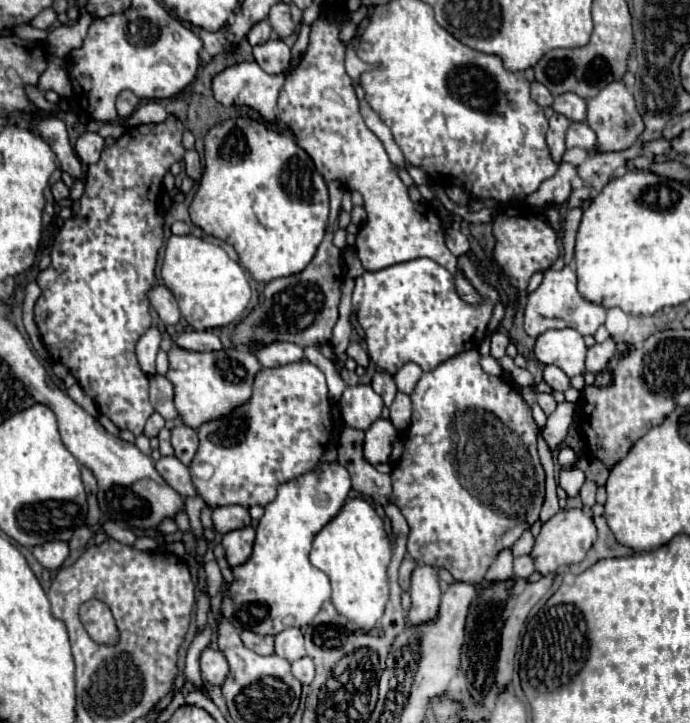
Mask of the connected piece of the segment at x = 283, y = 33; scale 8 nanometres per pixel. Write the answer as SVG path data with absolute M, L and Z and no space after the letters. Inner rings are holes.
M283 1L277 3L275 7L271 7L267 19L269 19L273 31L275 31L281 39L289 37L289 35L295 31L295 25L293 25L293 21L291 21L291 13L289 13L289 5L285 5Z

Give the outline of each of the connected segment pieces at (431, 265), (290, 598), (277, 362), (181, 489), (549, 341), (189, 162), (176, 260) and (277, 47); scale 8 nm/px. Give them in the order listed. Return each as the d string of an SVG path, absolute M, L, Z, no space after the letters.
M467 255L459 257L459 269L483 297L483 303L465 303L455 289L453 275L433 259L425 257L379 271L365 271L355 279L353 311L359 325L365 329L369 357L379 369L395 375L401 365L413 361L423 371L431 371L461 351L479 349L485 339L491 307L499 295L489 287L487 279L481 281L477 277L475 265Z
M339 463L317 465L313 471L279 487L277 497L265 507L265 515L257 523L257 539L251 557L247 559L247 563L233 567L233 583L229 587L229 595L225 595L221 601L223 619L227 619L237 631L249 629L257 635L277 635L285 627L305 627L307 623L313 623L321 605L331 597L331 585L329 577L309 561L311 543L313 537L339 513L339 509L347 501L349 489L349 473Z
M271 343L271 347L263 347L263 351L251 353L259 359L263 367L281 367L303 359L303 349L295 343Z
M161 457L159 461L155 461L155 469L159 471L159 475L183 497L191 497L197 495L193 483L191 483L191 475L189 475L189 467L185 467L177 457Z
M551 329L537 337L535 359L543 365L557 365L569 377L583 375L587 347L575 329Z
M195 149L185 153L185 171L195 183L201 179L201 161L199 161L199 155Z
M193 235L169 237L161 275L169 291L175 295L181 315L197 331L225 327L237 321L251 299L251 287L245 269L233 261L223 247Z
M269 39L267 43L253 47L253 57L259 63L259 67L267 73L285 73L289 71L289 59L291 49L281 39Z

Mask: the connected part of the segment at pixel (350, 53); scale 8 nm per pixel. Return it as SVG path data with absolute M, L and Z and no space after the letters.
M347 45L347 59L345 59L345 69L347 69L347 73L349 73L349 77L355 81L355 79L359 79L361 77L361 73L363 71L367 71L369 67L355 55L355 51L353 51L353 47L351 45Z

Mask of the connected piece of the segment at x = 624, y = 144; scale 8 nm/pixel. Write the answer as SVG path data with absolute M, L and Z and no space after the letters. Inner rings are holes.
M623 81L609 83L597 97L587 101L587 123L597 133L599 151L621 151L631 147L643 131L643 119L635 109L635 99Z

